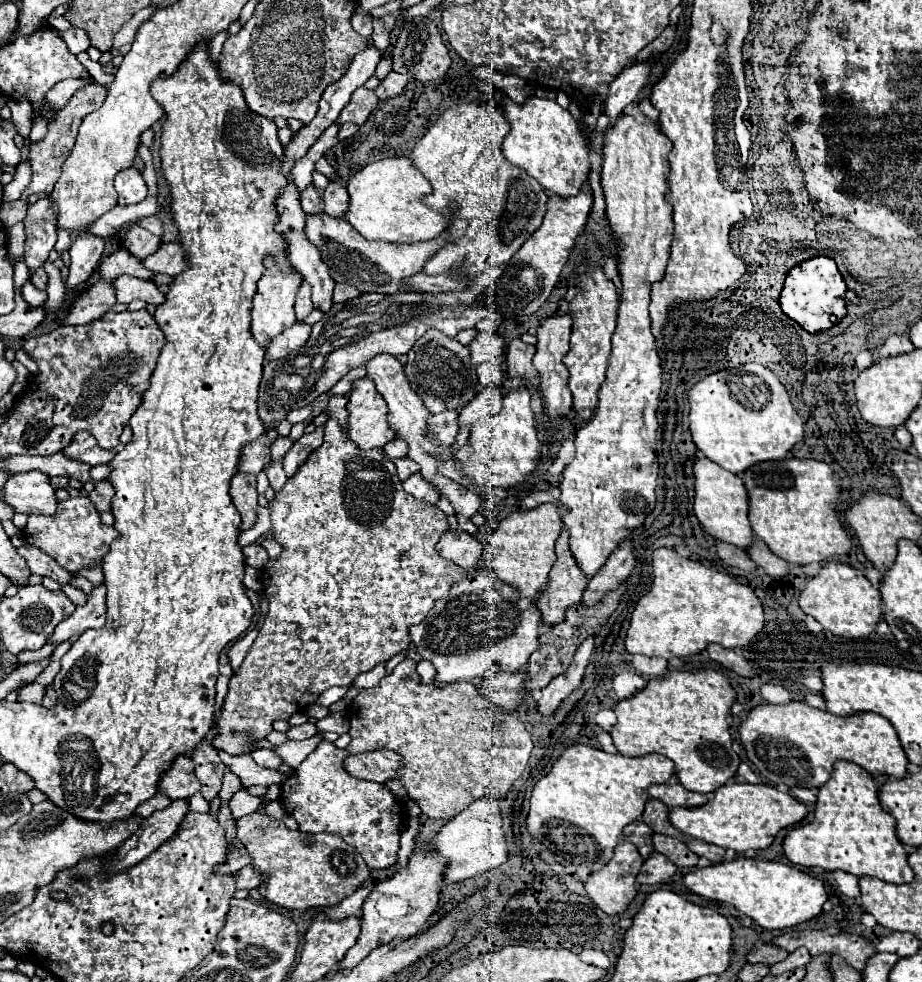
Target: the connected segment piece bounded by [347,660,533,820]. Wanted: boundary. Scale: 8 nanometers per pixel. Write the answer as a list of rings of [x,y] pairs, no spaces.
[[[403,660],[389,676],[383,676],[377,686],[361,690],[349,708],[349,754],[367,750],[393,750],[403,760],[399,774],[395,776],[409,794],[421,806],[421,812],[429,818],[451,820],[471,802],[483,798],[483,794],[505,794],[511,784],[523,774],[529,752],[533,748],[531,734],[519,714],[501,714],[499,722],[491,722],[491,704],[479,694],[471,682],[455,682],[445,686],[421,684],[415,672],[413,660]]]

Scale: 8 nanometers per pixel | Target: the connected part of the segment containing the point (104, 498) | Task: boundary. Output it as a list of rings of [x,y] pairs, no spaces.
[[[99,480],[99,482],[95,482],[93,490],[87,496],[93,502],[95,510],[109,512],[109,504],[111,504],[111,496],[113,496],[113,486],[109,484],[109,480]]]

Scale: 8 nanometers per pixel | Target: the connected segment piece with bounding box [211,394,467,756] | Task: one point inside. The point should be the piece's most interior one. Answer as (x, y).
(359, 565)

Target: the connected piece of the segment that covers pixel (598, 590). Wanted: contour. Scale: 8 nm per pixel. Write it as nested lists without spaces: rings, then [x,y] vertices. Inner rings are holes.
[[[623,542],[617,550],[611,552],[603,568],[589,580],[589,586],[583,592],[585,606],[599,606],[603,596],[611,590],[617,590],[619,584],[631,574],[635,566],[635,556],[631,554],[631,542]]]

